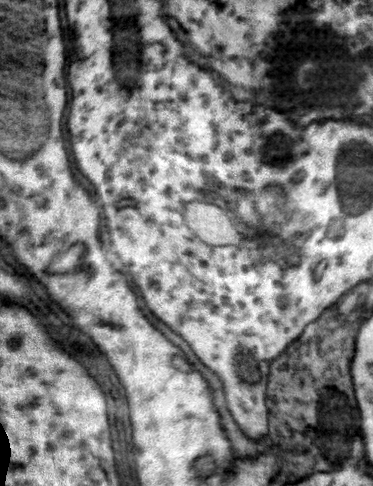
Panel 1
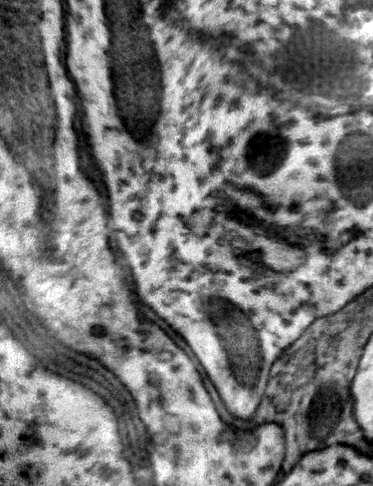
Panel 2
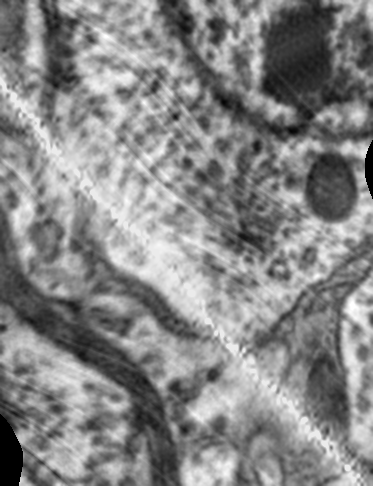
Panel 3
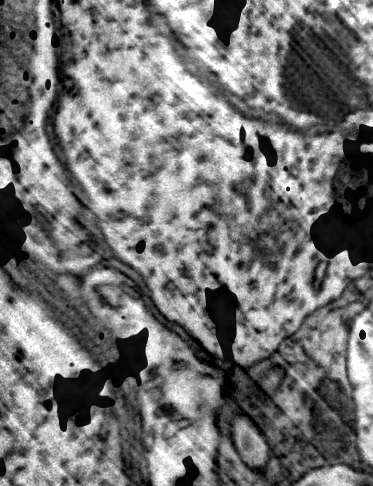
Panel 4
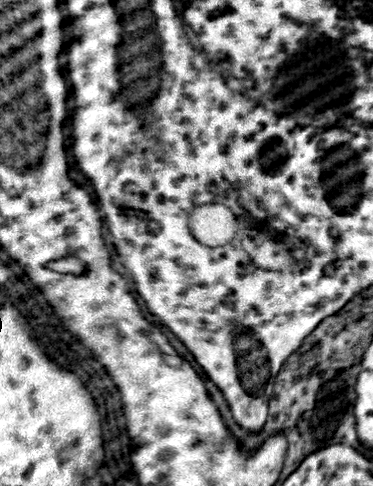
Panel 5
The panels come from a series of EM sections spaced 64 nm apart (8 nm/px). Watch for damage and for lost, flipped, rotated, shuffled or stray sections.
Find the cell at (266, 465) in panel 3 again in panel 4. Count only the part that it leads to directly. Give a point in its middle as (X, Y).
(255, 451)

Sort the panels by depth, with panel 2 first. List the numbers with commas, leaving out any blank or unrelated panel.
2, 5, 1, 4, 3

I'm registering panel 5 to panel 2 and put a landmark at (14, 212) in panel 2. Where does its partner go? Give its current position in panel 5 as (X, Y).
(8, 212)

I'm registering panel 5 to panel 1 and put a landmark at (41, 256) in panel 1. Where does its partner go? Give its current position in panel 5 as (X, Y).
(38, 252)

